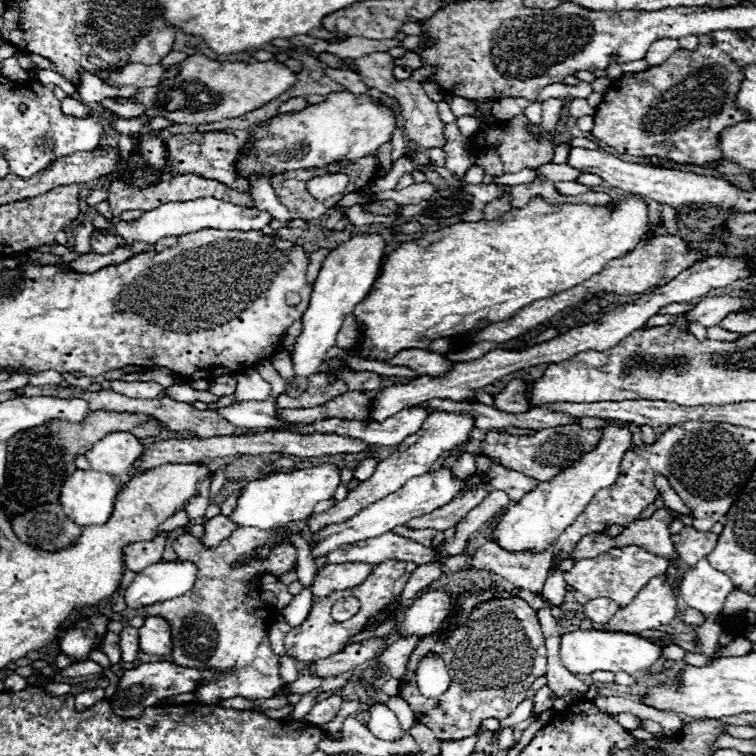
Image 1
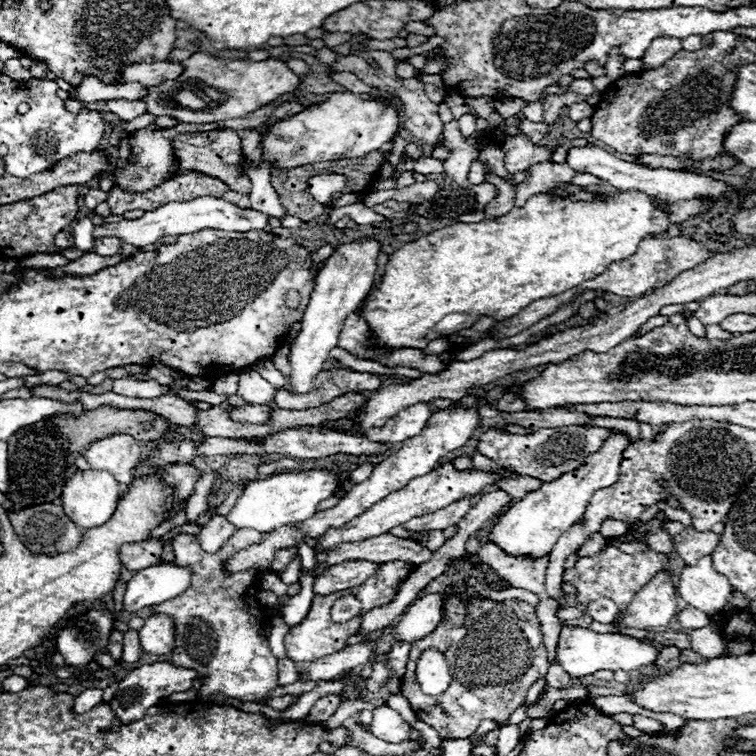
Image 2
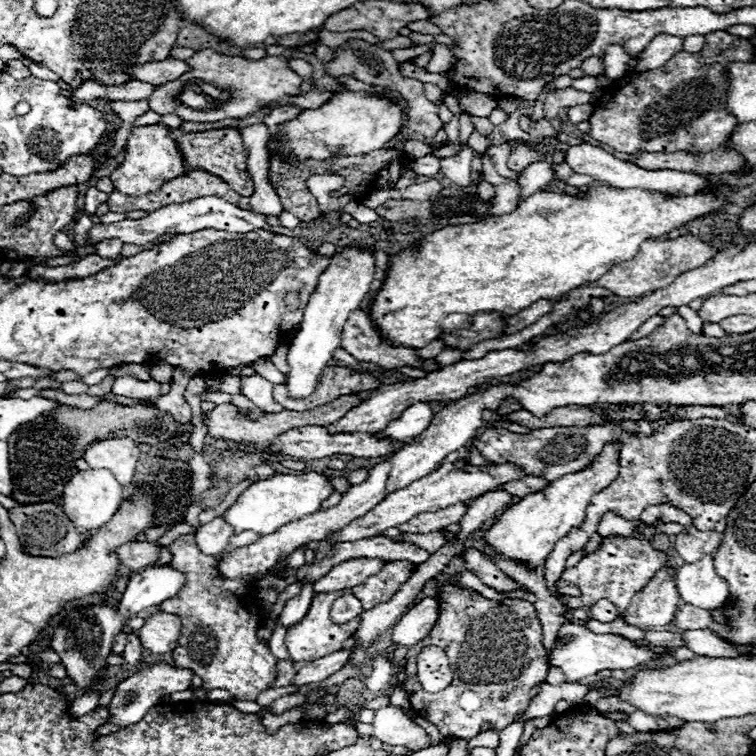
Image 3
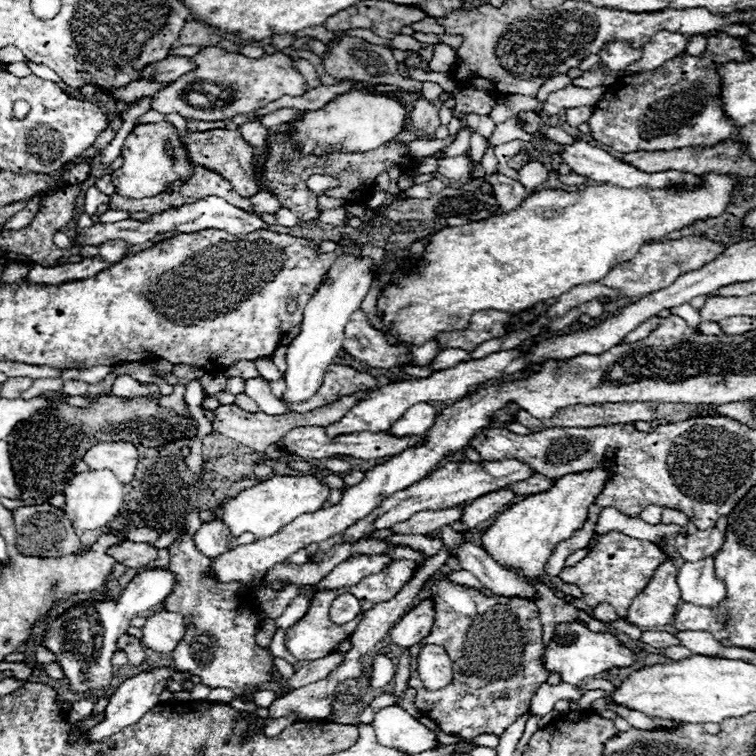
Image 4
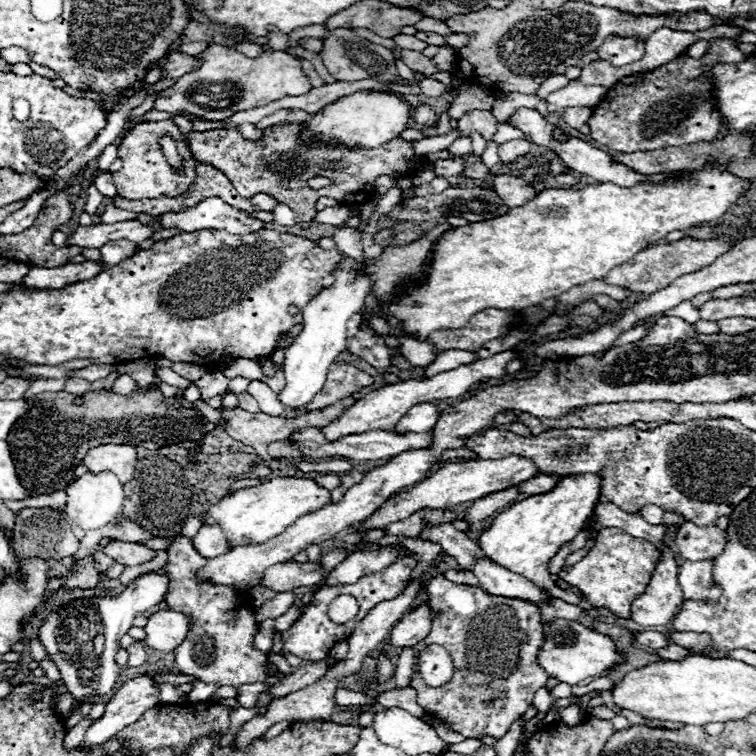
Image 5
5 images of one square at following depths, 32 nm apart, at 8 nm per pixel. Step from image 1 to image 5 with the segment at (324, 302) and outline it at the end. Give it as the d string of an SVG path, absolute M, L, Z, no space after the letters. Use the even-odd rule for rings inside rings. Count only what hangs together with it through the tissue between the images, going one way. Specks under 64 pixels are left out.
M342 256L338 268L332 272L336 282L330 288L322 288L318 296L312 298L304 308L302 332L286 348L284 356L286 388L280 392L278 398L286 408L296 408L310 402L314 394L324 386L328 368L346 350L346 324L352 318L352 314L356 314L362 308L362 302L370 292L370 278L364 274L364 264L368 264L368 260L356 264L354 258Z

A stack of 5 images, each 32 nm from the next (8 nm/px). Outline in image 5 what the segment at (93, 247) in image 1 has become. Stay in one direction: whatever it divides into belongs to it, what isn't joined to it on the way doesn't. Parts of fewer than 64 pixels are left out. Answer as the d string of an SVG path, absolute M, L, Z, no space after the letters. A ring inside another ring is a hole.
M112 240L112 242L104 244L104 248L100 248L102 260L108 266L116 266L118 262L126 260L134 252L136 252L136 244L128 244L128 240Z

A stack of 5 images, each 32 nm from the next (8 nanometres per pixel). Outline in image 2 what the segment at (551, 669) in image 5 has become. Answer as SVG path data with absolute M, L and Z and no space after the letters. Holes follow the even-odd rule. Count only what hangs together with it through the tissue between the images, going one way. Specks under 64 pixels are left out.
M562 628L560 632L560 642L558 642L558 662L562 668L578 678L578 676L590 676L598 670L624 670L624 672L634 672L644 666L650 666L658 658L658 650L648 644L646 640L636 640L632 636L624 634L598 634L588 628ZM580 634L580 636L578 636Z

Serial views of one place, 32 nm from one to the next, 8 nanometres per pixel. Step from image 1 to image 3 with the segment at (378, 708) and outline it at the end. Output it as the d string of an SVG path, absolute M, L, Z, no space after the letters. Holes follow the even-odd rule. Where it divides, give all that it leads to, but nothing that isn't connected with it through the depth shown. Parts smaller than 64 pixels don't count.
M384 706L374 710L374 736L386 744L408 746L412 752L428 748L430 740L422 728L418 728L412 720L408 720L398 708Z

